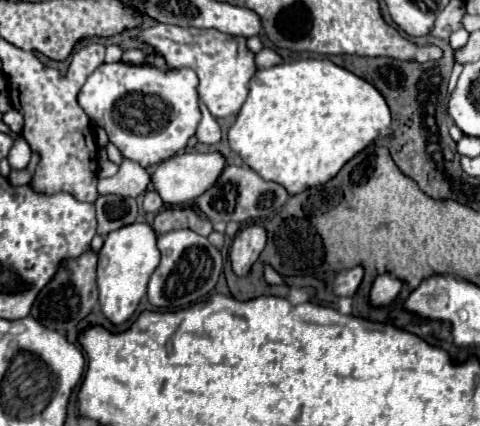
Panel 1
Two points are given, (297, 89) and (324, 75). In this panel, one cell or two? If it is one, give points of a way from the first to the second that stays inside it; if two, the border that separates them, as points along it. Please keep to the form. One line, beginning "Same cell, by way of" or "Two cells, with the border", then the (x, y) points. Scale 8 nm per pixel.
Same cell, by way of (310, 78)

